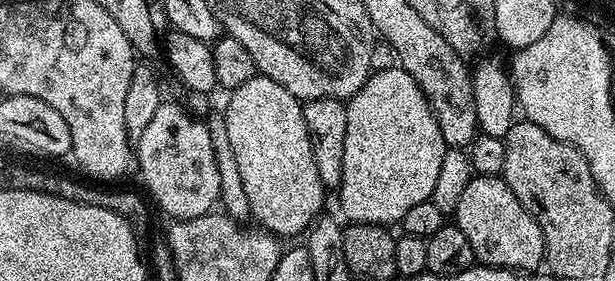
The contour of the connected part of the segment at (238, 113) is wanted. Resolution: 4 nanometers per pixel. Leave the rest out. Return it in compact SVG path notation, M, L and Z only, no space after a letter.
M256 75L249 83L241 83L230 94L225 106L230 146L233 147L234 158L237 159L241 181L244 183L245 196L251 208L250 216L259 221L258 224L268 233L280 239L306 234L316 217L320 216L325 190L321 183L321 175L317 175L317 163L313 163L313 147L311 136L305 127L303 106L298 97L294 97L281 83L273 83L273 79Z

